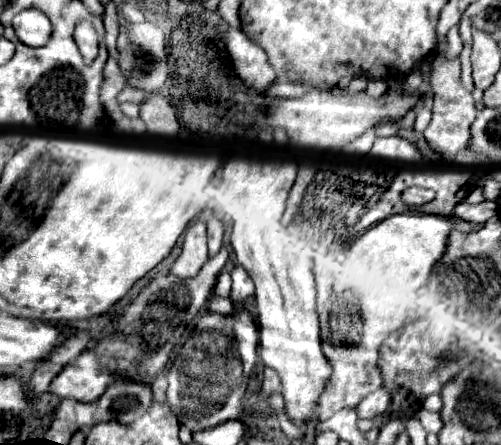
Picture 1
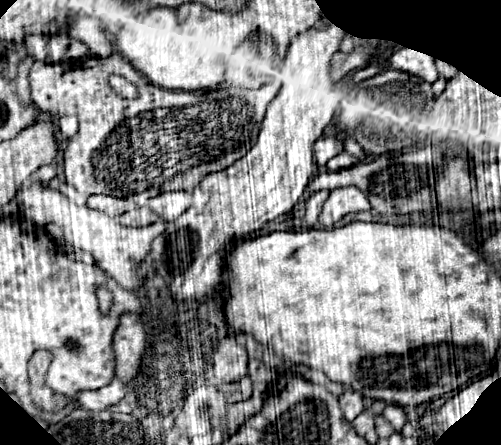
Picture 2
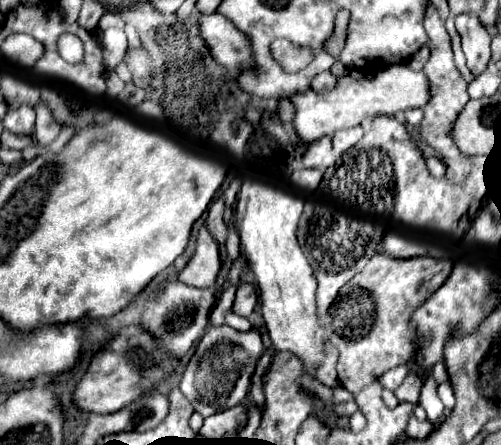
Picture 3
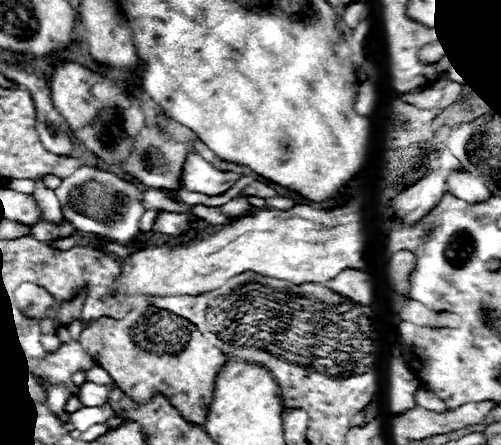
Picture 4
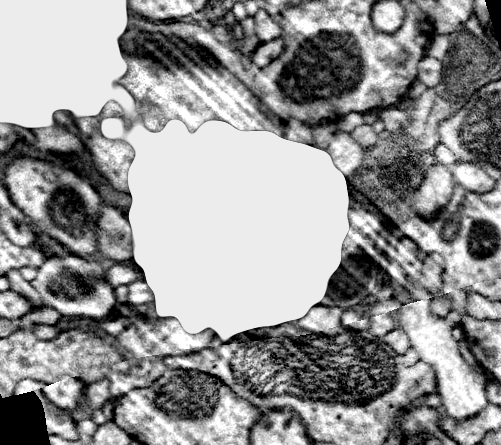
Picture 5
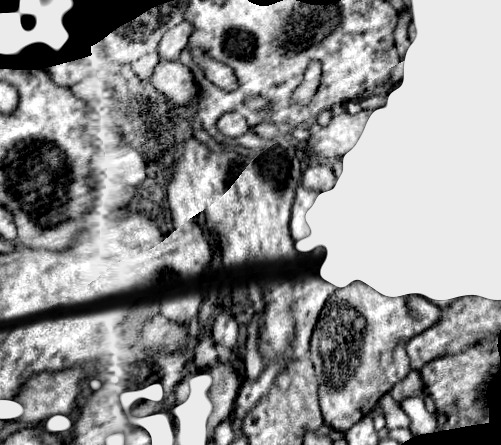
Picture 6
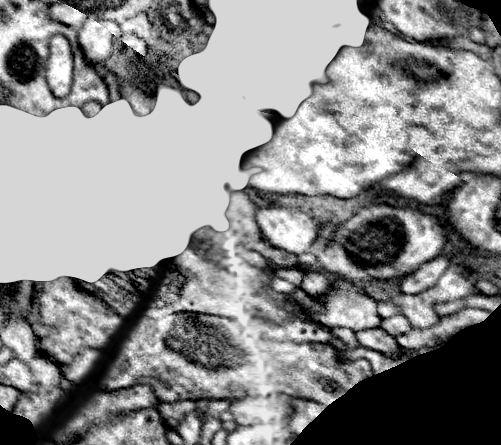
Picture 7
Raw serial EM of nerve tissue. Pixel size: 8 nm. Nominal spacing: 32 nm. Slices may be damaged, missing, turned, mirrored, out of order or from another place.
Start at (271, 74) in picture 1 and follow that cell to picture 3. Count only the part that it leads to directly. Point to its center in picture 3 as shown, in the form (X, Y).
(234, 50)

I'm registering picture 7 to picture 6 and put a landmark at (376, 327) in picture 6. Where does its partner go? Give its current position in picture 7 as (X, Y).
(162, 354)

